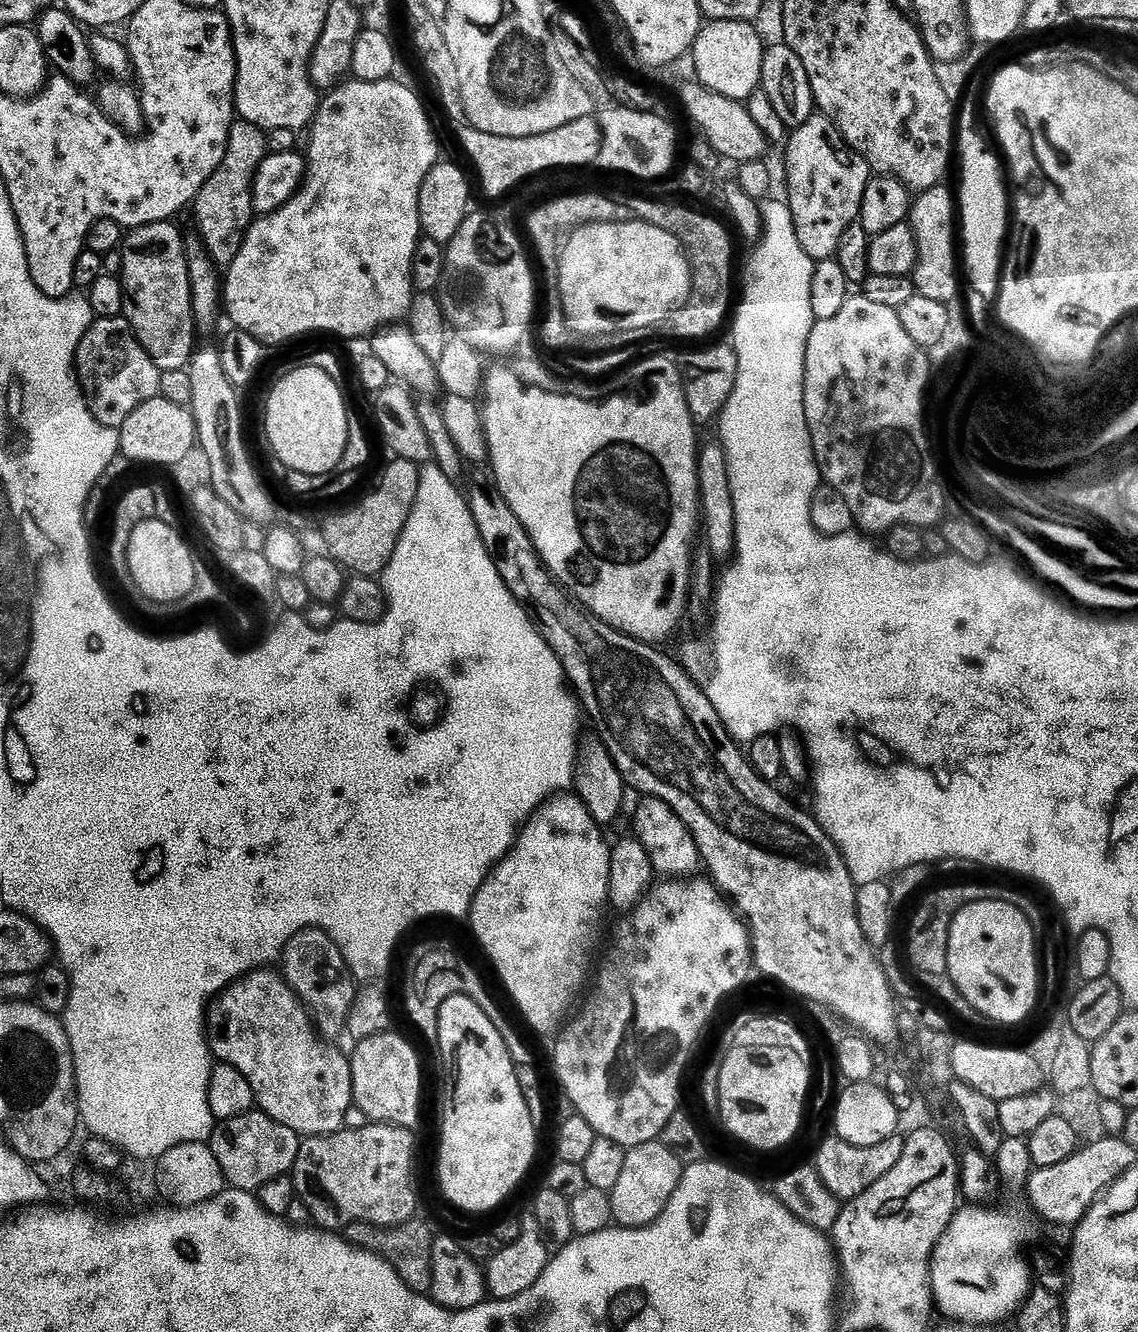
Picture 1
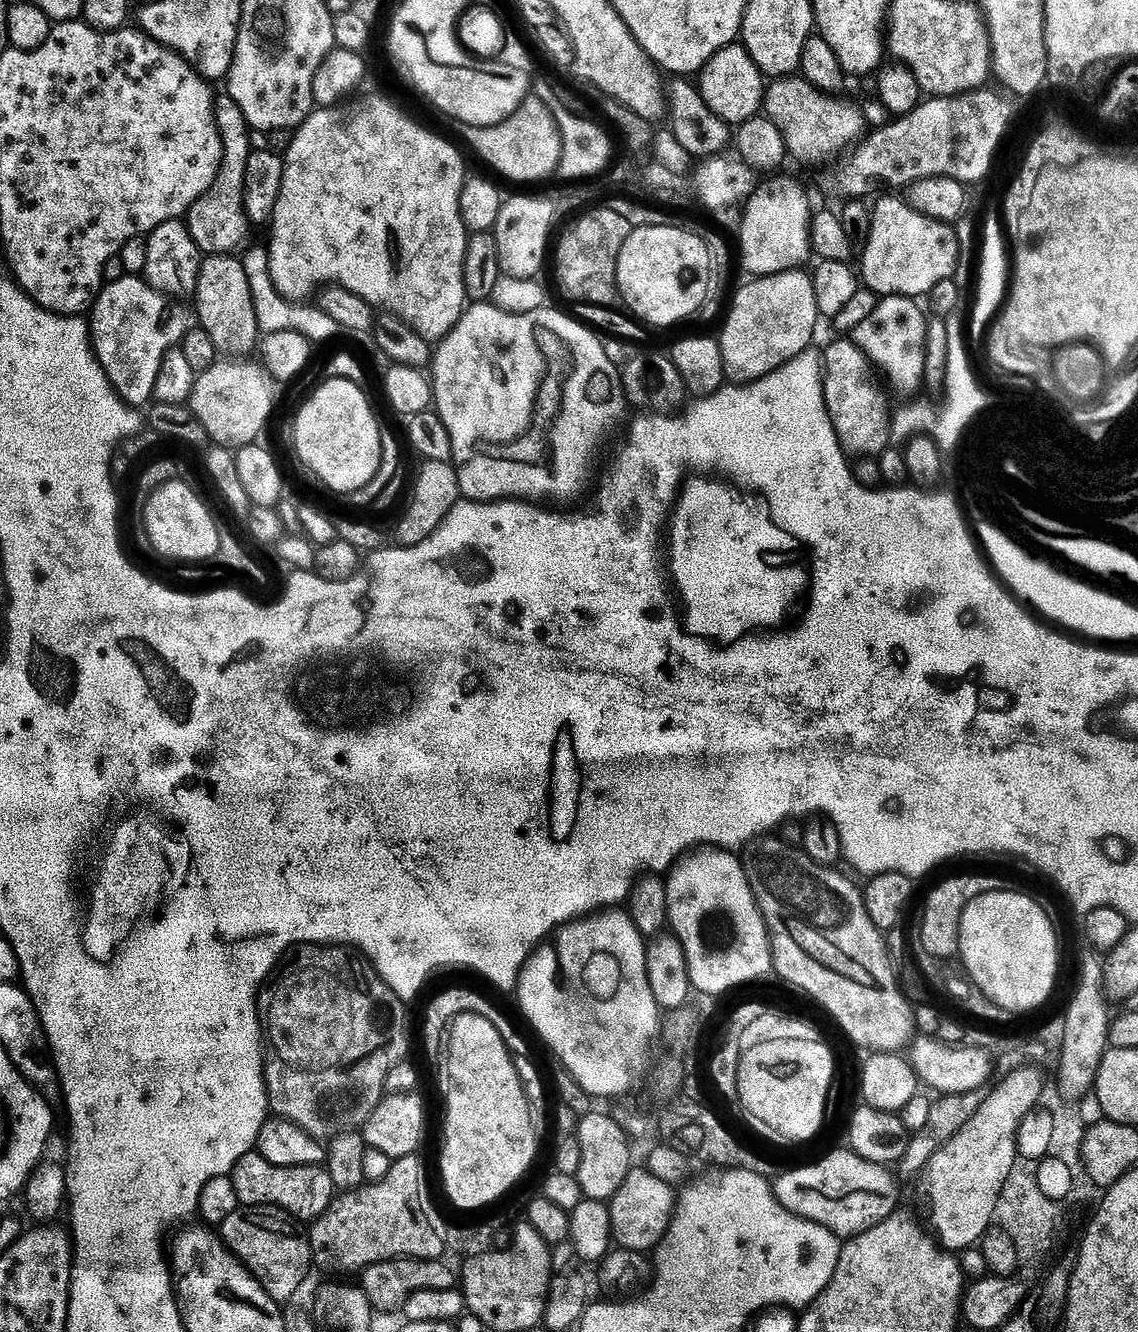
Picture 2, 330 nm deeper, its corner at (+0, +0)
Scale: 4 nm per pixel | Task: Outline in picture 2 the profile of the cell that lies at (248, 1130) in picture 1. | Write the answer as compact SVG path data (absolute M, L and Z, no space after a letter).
M249 1154L239 1160L236 1169L230 1175L241 1205L250 1208L281 1208L293 1220L301 1222L315 1222L326 1214L326 1210L338 1195L338 1189L334 1186L327 1167L324 1166L282 1168L266 1162L266 1158L258 1154Z

